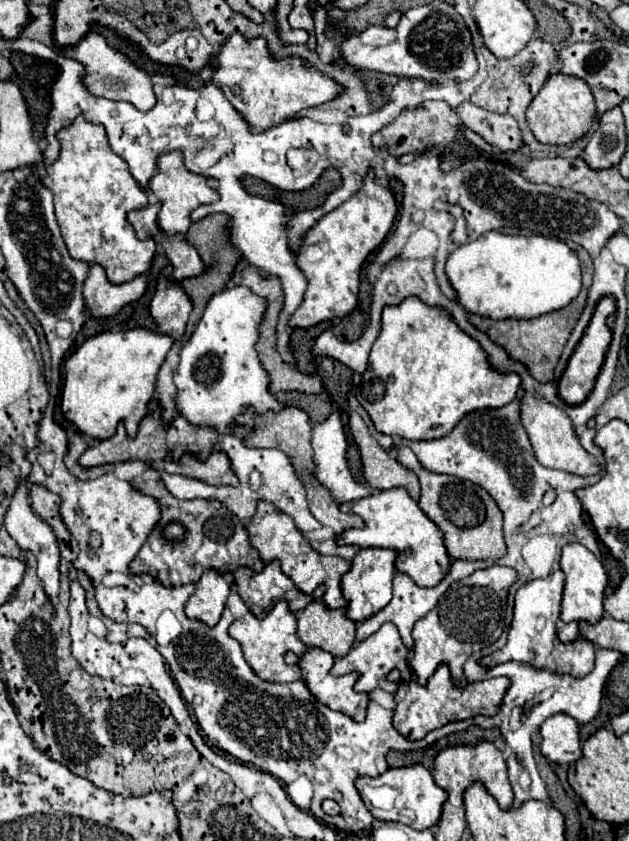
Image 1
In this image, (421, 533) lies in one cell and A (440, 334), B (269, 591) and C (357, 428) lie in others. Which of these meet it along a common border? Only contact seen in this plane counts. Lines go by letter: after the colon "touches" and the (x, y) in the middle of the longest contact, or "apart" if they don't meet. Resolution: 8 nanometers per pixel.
A: apart
B: apart
C: touches (398, 487)

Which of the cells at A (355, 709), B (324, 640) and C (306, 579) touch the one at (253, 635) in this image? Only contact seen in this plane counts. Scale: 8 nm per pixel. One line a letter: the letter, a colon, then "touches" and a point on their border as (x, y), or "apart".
A: touches (300, 670)
B: touches (297, 634)
C: apart

